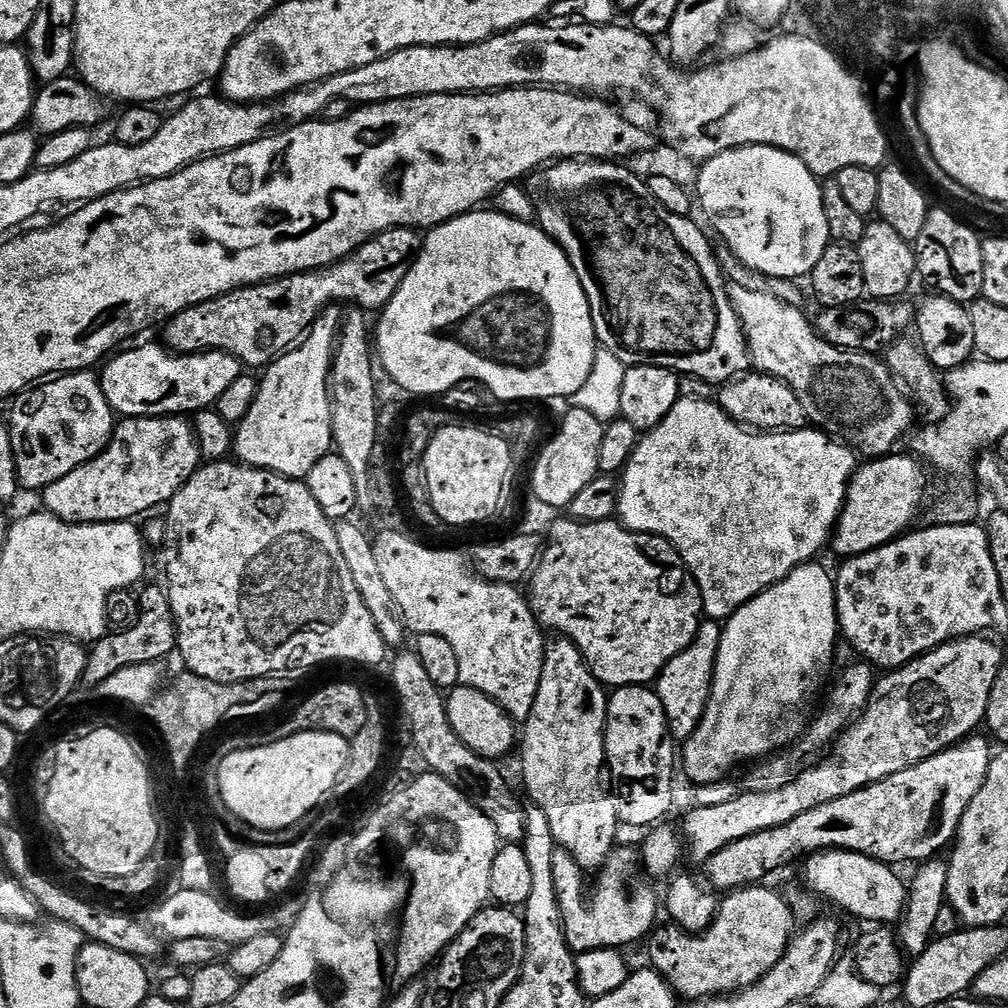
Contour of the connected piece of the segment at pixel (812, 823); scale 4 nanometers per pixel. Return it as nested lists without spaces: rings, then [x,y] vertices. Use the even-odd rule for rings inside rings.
[[[973,734],[959,744],[934,754],[934,758],[926,758],[926,762],[918,762],[918,766],[898,770],[898,774],[890,774],[890,778],[882,778],[862,790],[854,790],[854,794],[814,806],[814,810],[798,814],[798,818],[782,826],[730,842],[730,846],[718,850],[718,854],[703,865],[708,875],[707,883],[720,894],[735,892],[738,888],[767,881],[764,879],[771,872],[786,867],[791,860],[799,861],[811,853],[834,848],[861,852],[893,866],[908,864],[911,860],[923,862],[933,859],[955,841],[962,814],[966,814],[970,802],[974,802],[974,794],[978,794],[978,790],[982,790],[982,782],[986,782],[994,752],[988,749],[989,737],[980,735]]]

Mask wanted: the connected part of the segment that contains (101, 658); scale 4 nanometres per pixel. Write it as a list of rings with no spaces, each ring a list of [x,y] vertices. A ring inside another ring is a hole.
[[[152,584],[142,592],[142,607],[138,626],[130,630],[109,631],[101,640],[95,641],[88,648],[88,661],[84,671],[83,683],[98,686],[110,678],[110,674],[118,674],[118,670],[126,670],[126,666],[139,664],[155,664],[164,662],[168,655],[175,653],[176,647],[176,619],[168,601],[167,591],[156,584]]]

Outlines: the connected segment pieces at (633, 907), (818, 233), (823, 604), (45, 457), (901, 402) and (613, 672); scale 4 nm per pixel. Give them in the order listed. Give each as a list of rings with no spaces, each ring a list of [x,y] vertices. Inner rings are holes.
[[[617,846],[610,855],[605,858],[598,869],[600,877],[596,880],[596,889],[592,892],[592,908],[584,897],[584,876],[576,859],[565,848],[557,847],[554,854],[554,882],[556,893],[560,899],[560,913],[564,923],[564,937],[568,947],[573,953],[589,952],[590,950],[602,950],[603,948],[627,949],[627,944],[635,940],[643,941],[657,927],[656,921],[656,892],[652,889],[653,881],[649,879],[642,867],[642,856],[639,851],[632,848]]]
[[[755,144],[745,148],[726,150],[699,165],[697,178],[698,208],[704,211],[712,228],[729,244],[733,255],[747,268],[783,280],[799,281],[812,273],[814,266],[828,248],[832,235],[826,226],[824,189],[818,177],[794,154],[781,148]]]
[[[809,561],[800,567],[796,567],[794,571],[789,573],[786,579],[780,580],[774,586],[767,588],[766,591],[760,592],[750,602],[740,607],[732,617],[725,621],[721,629],[719,642],[718,658],[715,662],[715,678],[712,680],[711,696],[708,699],[708,705],[704,711],[702,722],[698,726],[698,730],[694,730],[694,734],[689,740],[683,741],[682,744],[682,772],[689,776],[696,784],[716,784],[719,780],[724,780],[739,764],[744,764],[747,760],[756,760],[767,757],[769,754],[781,751],[782,748],[793,741],[795,743],[807,727],[810,712],[808,716],[809,702],[819,692],[822,684],[825,682],[832,662],[834,660],[834,648],[836,640],[839,641],[839,624],[837,622],[836,610],[836,581],[831,571],[820,565],[820,562]]]
[[[91,371],[69,372],[57,375],[39,386],[33,386],[15,397],[11,405],[10,427],[13,438],[14,458],[17,460],[17,478],[25,489],[43,490],[47,484],[66,478],[70,470],[90,462],[108,447],[114,431],[114,413],[108,405],[100,381]]]
[[[732,284],[728,288],[728,297],[732,300],[740,323],[744,325],[751,367],[757,372],[763,372],[765,376],[773,376],[788,384],[790,390],[794,390],[794,398],[802,402],[804,419],[811,427],[828,433],[857,453],[865,452],[868,458],[889,455],[895,449],[892,447],[911,430],[913,401],[883,359],[875,360],[867,356],[864,350],[830,346],[830,342],[817,336],[813,321],[804,317],[803,307],[778,302],[778,298],[773,298],[771,294],[758,294],[758,290],[746,290]]]
[[[616,518],[589,524],[582,520],[563,519],[549,530],[548,536],[546,535],[546,547],[540,553],[540,562],[526,584],[526,595],[529,604],[532,605],[532,612],[536,615],[536,620],[541,629],[547,630],[549,633],[551,633],[550,631],[556,632],[552,634],[559,634],[563,639],[577,644],[582,658],[588,663],[589,670],[594,674],[598,683],[604,685],[605,689],[629,688],[635,684],[651,685],[659,677],[660,671],[682,650],[686,650],[686,646],[690,646],[690,642],[698,634],[704,616],[704,593],[696,585],[696,580],[688,572],[688,565],[684,563],[669,540],[663,540],[660,536],[651,536],[648,532],[632,532]]]

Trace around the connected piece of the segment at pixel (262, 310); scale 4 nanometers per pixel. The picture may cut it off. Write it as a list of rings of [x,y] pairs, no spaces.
[[[395,227],[382,231],[347,260],[329,268],[295,272],[278,280],[236,288],[225,296],[182,310],[163,325],[163,343],[176,354],[225,352],[241,365],[263,370],[299,344],[320,313],[333,302],[340,302],[336,300],[353,299],[366,312],[383,309],[411,270],[422,244],[423,237],[415,229]]]

